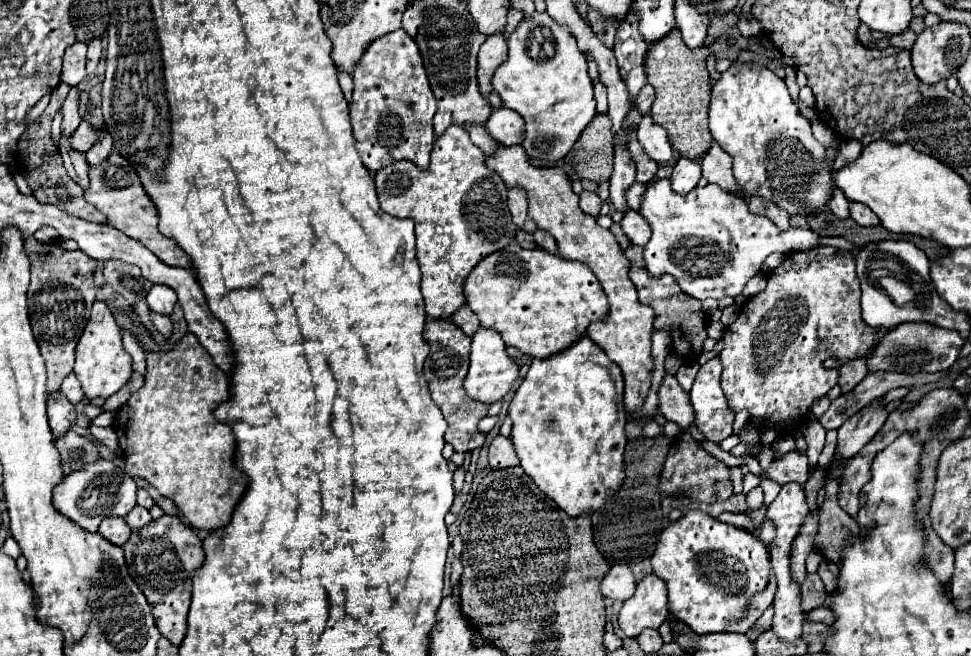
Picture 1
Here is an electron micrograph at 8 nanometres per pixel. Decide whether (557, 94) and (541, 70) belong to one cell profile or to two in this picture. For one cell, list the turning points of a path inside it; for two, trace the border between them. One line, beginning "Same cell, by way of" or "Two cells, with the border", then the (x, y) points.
Same cell, by way of (561, 86)

